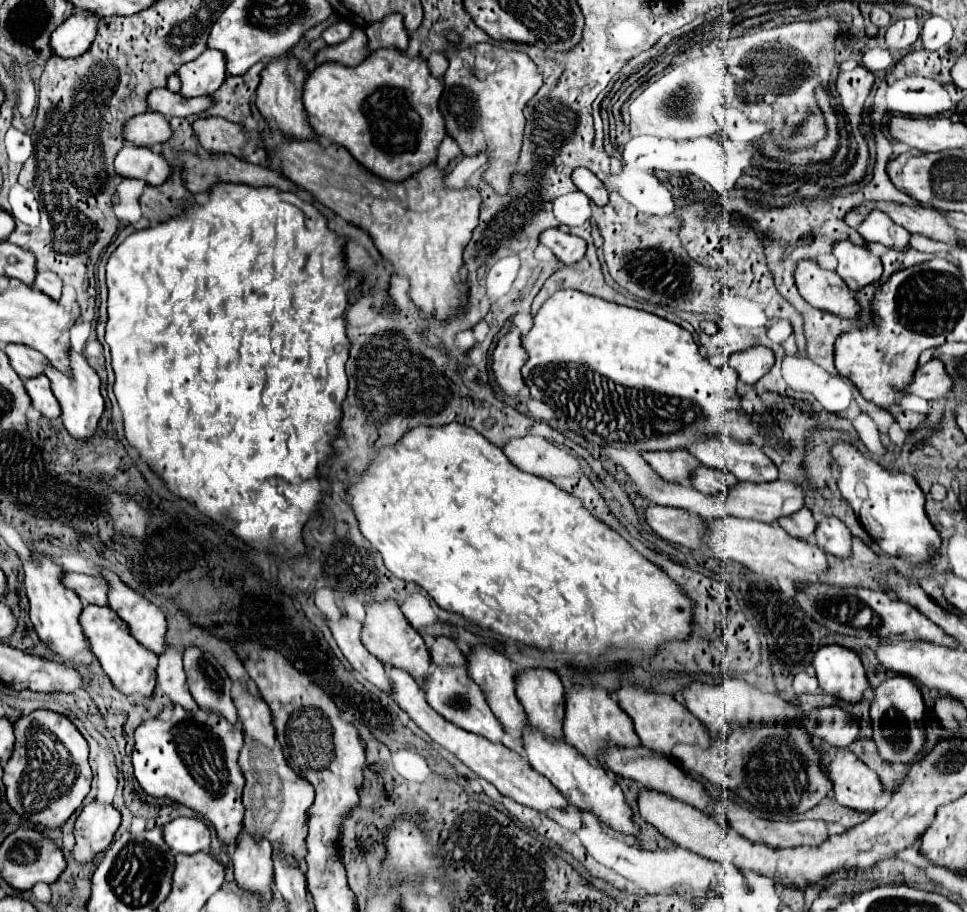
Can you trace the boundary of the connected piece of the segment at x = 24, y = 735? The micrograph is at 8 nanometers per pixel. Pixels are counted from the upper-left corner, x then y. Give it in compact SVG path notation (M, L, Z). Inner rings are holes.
M35 711L15 723L15 751L5 765L7 801L23 819L45 829L61 827L83 803L91 787L87 741L77 727L59 713Z

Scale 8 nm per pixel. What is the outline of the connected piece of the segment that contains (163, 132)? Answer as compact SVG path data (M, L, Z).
M147 111L143 115L129 119L123 131L125 141L133 145L145 145L145 147L155 145L155 143L165 143L171 135L173 131L171 131L169 121L155 111Z

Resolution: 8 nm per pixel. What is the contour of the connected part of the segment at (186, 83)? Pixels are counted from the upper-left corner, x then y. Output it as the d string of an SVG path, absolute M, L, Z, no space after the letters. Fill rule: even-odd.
M205 49L197 59L181 65L179 77L183 83L183 97L213 95L227 77L223 53L215 49Z

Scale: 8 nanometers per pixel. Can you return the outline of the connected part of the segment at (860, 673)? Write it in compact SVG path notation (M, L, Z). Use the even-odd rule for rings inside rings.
M839 645L821 647L813 659L813 667L817 671L819 687L825 695L849 703L859 703L865 689L869 687L859 655L845 647Z

